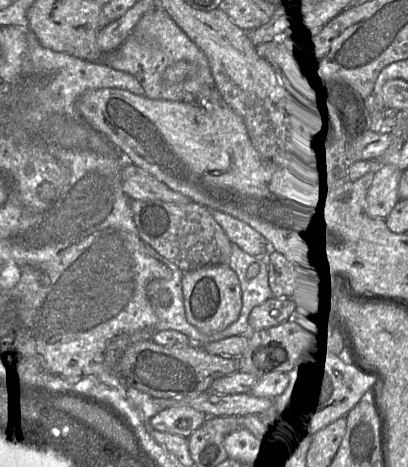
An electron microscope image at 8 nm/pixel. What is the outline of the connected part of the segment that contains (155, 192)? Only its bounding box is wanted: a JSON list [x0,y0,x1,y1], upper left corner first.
[122,162,186,204]

